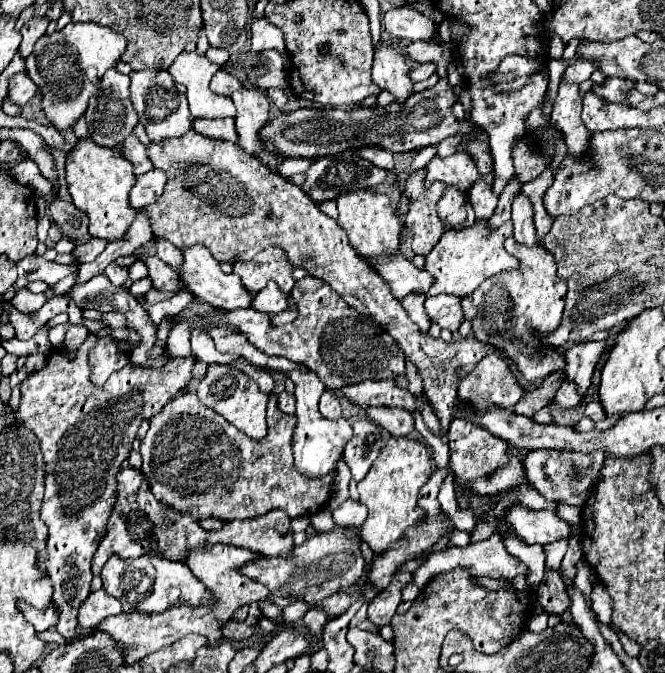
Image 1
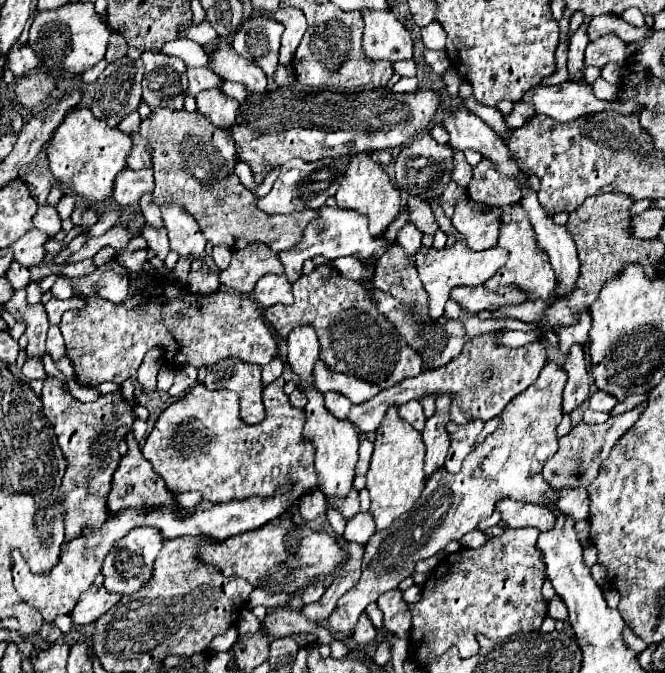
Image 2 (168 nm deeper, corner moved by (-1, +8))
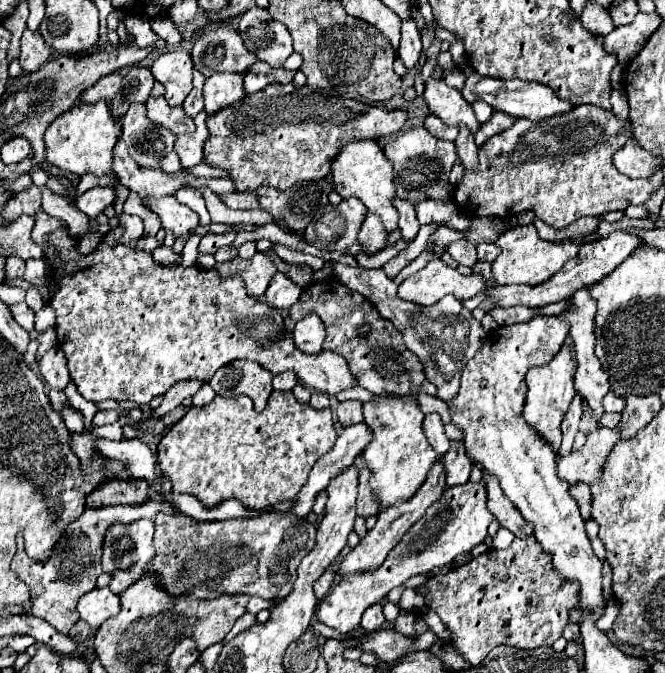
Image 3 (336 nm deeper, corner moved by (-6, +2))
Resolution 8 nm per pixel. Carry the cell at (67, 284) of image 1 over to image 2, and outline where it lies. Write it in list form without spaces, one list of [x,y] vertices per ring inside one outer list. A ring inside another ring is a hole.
[[[105,246],[97,254],[95,254],[93,260],[96,266],[101,266],[109,261],[112,261],[115,257],[116,250],[111,248],[111,246]]]

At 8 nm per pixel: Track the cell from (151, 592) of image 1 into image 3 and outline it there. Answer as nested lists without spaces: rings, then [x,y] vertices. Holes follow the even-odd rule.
[[[140,520],[140,522],[132,522],[132,524],[114,522],[112,526],[108,526],[106,536],[104,536],[102,566],[104,566],[104,572],[108,572],[112,576],[110,590],[114,594],[120,594],[120,590],[132,586],[136,580],[142,578],[144,566],[148,564],[148,560],[152,560],[152,554],[154,554],[152,534],[154,534],[154,522],[152,520]]]

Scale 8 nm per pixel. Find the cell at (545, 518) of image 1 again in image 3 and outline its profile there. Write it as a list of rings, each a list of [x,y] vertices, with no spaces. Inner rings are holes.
[[[488,476],[484,480],[484,486],[486,486],[486,494],[488,494],[488,510],[496,516],[496,520],[518,538],[532,534],[532,526],[528,526],[528,522],[524,522],[524,518],[520,518],[520,512],[516,510],[516,506],[512,506],[512,502],[508,502],[508,498],[504,498],[504,492],[500,490],[500,482],[496,478]]]

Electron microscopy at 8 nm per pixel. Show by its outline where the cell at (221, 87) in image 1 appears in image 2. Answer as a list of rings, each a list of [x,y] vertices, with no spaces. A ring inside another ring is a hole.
[[[189,68],[189,94],[197,94],[199,90],[209,90],[209,88],[217,88],[219,84],[223,84],[223,80],[219,76],[215,76],[213,70],[209,68]]]

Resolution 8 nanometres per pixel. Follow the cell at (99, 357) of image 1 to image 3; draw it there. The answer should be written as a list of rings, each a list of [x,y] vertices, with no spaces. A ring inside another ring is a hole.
[[[114,224],[104,236],[104,242],[90,254],[78,250],[68,226],[60,226],[48,234],[48,244],[58,254],[58,268],[52,272],[58,286],[50,301],[56,314],[54,328],[58,344],[68,360],[72,382],[86,400],[128,400],[134,404],[148,404],[152,398],[166,394],[176,382],[192,378],[210,380],[220,366],[240,358],[254,358],[272,374],[294,370],[306,388],[328,396],[336,396],[340,390],[354,386],[354,378],[344,358],[328,350],[320,350],[318,354],[300,352],[284,326],[282,314],[268,302],[250,298],[242,278],[222,278],[216,270],[198,266],[162,266],[154,262],[152,252],[136,248],[138,240],[116,244],[122,232],[124,230]]]

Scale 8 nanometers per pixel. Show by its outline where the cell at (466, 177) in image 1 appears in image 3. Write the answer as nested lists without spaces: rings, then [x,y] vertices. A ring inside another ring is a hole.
[[[410,128],[400,136],[388,140],[384,146],[386,156],[394,164],[394,186],[398,198],[412,204],[422,200],[450,200],[452,186],[448,184],[448,174],[456,160],[456,146],[448,140],[436,140],[426,128]]]

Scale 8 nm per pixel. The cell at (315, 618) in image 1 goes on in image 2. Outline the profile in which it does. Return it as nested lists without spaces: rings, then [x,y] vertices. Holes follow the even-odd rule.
[[[319,582],[319,584],[309,584],[307,588],[305,588],[305,592],[303,592],[303,604],[313,604],[313,602],[317,602],[321,596],[323,596],[323,592],[325,592],[325,586]]]

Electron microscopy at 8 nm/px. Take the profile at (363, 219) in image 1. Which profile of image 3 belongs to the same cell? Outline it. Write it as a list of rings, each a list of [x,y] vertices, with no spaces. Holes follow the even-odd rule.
[[[358,140],[358,142],[346,142],[338,156],[332,160],[332,186],[342,198],[356,196],[362,200],[362,204],[378,214],[386,226],[386,230],[398,230],[398,212],[392,204],[392,198],[396,196],[396,188],[392,184],[392,164],[386,158],[382,146],[378,140]]]

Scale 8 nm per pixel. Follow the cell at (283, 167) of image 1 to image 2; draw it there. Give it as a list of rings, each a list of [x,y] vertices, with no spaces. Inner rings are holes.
[[[237,162],[235,165],[235,174],[239,176],[241,183],[249,190],[253,190],[257,187],[254,176],[251,173],[249,166],[244,162]]]

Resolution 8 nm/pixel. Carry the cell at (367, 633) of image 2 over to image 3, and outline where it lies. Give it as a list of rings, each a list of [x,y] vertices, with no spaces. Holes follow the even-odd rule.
[[[374,604],[374,606],[370,606],[370,608],[362,614],[360,626],[362,626],[366,632],[374,632],[374,630],[378,630],[384,622],[386,622],[386,620],[384,620],[384,614],[382,614],[382,604]]]

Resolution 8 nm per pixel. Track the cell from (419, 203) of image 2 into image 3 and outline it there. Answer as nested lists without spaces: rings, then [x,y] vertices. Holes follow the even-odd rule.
[[[458,240],[458,242],[452,242],[448,244],[448,252],[452,254],[452,258],[462,264],[462,266],[474,266],[478,262],[478,254],[476,254],[476,246],[468,240]]]

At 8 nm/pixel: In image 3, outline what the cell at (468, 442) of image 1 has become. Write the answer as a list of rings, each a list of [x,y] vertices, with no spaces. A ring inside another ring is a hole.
[[[452,442],[450,450],[442,456],[442,464],[446,470],[446,484],[448,486],[458,486],[468,482],[472,470],[472,462],[466,456],[464,444],[462,442]]]

